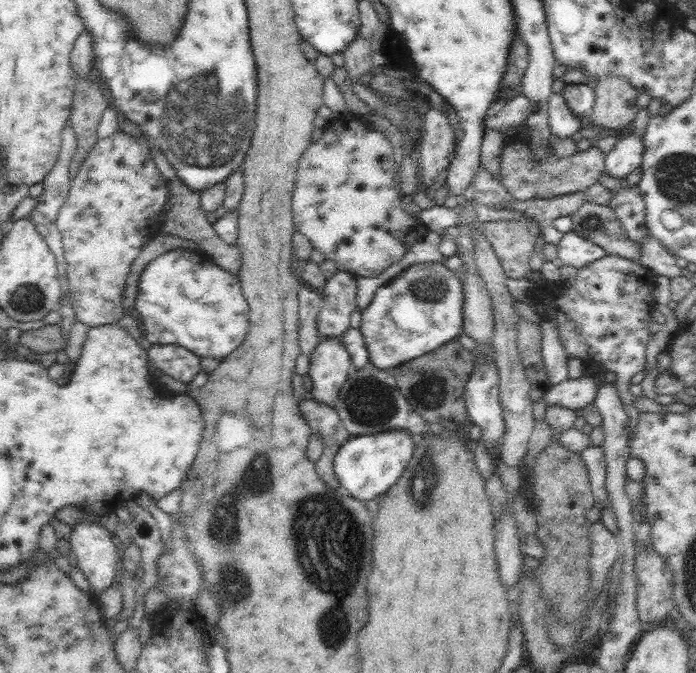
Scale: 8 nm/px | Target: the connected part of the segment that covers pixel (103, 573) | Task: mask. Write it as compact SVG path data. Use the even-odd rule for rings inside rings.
M80 522L71 529L70 547L76 556L78 568L96 594L100 594L116 578L119 556L112 535L100 524L92 522Z

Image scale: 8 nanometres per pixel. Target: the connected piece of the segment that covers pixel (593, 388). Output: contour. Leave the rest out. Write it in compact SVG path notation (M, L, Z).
M584 375L576 380L566 379L564 382L551 385L544 393L548 407L560 405L572 410L584 409L595 401L599 384L593 377Z

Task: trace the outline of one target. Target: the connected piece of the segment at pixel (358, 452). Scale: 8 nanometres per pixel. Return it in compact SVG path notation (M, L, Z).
M405 428L380 432L378 435L366 434L350 436L336 453L333 462L333 469L335 476L338 477L340 488L344 489L349 496L354 497L358 501L366 502L374 500L375 497L384 494L391 486L394 486L398 482L403 470L408 466L409 460L414 454L416 445L416 440Z

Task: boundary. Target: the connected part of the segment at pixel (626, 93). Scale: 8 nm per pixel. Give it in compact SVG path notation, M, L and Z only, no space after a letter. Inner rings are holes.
M610 75L595 87L595 104L589 120L602 129L618 130L635 119L638 91L624 77Z

